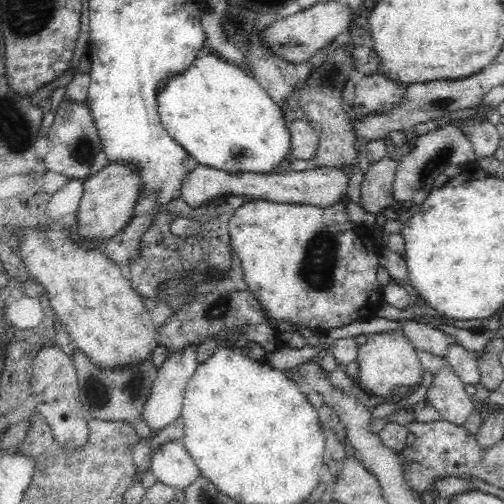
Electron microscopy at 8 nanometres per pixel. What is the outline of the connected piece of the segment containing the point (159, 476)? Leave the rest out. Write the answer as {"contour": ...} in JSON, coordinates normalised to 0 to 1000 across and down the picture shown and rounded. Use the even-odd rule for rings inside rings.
{"contour":[[[363,871],[321,879],[300,905],[298,944],[335,964],[365,972],[397,944],[385,911],[373,901]]]}

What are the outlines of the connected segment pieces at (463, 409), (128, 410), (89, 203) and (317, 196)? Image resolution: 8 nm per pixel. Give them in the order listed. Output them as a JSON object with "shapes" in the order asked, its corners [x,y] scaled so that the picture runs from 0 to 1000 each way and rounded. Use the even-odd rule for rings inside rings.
{"shapes":[[[[833,692],[825,698],[841,734],[853,738],[859,754],[847,774],[847,792],[873,819],[877,833],[919,845],[940,812],[942,792],[925,780],[923,762],[883,710],[857,706]]],[[[139,690],[137,700],[153,734],[157,792],[173,825],[198,833],[266,839],[280,829],[282,812],[298,786],[312,734],[298,710],[286,718],[266,718],[266,726],[234,726],[226,734],[202,734],[153,692]]],[[[222,321],[190,341],[187,349],[177,349],[169,357],[167,385],[151,421],[155,472],[167,480],[187,480],[187,476],[214,476],[226,464],[234,464],[262,433],[274,391],[278,391],[276,341],[262,329]]],[[[393,327],[365,355],[359,395],[383,415],[444,389],[484,389],[494,393],[494,399],[504,395],[544,403],[617,405],[639,413],[651,413],[663,401],[690,397],[690,347],[679,335],[669,333],[613,331],[601,339],[571,337],[544,345],[504,345],[500,341],[456,345],[446,337],[425,337],[415,329]]]]}

